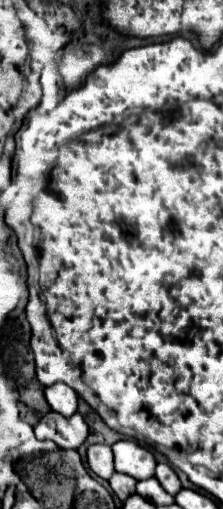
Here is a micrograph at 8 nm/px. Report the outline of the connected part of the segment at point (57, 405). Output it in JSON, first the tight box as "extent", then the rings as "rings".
{"extent":[44,384,78,416],"rings":[[[54,384],[44,390],[46,400],[54,412],[60,412],[64,416],[72,416],[78,408],[78,394],[74,388],[66,384]]]}

